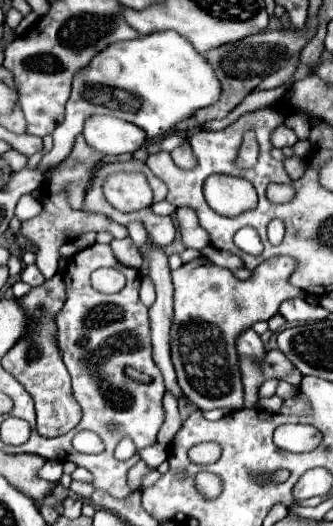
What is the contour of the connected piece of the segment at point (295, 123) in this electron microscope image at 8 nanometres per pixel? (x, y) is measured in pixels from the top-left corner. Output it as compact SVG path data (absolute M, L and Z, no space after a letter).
M304 114L288 116L288 118L284 120L284 124L286 124L288 128L292 128L300 140L306 140L308 134L310 134L310 118L304 116Z

